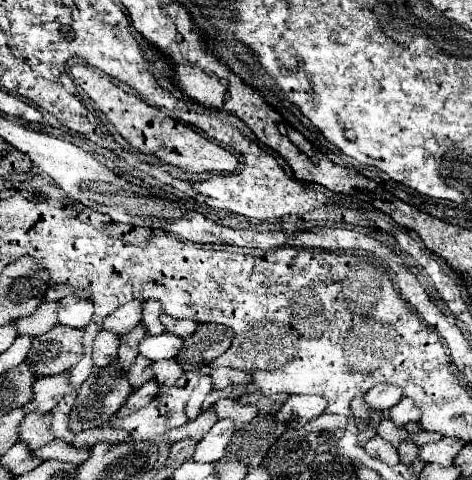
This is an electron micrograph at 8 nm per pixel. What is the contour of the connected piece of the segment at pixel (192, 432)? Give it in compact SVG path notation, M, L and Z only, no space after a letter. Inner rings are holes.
M209 408L207 412L201 412L195 420L191 420L191 422L187 422L187 424L179 426L179 428L169 430L165 440L167 440L169 444L175 444L175 442L185 440L185 438L201 440L201 438L209 432L209 428L211 428L215 422L217 422L217 416L215 416L215 412Z

